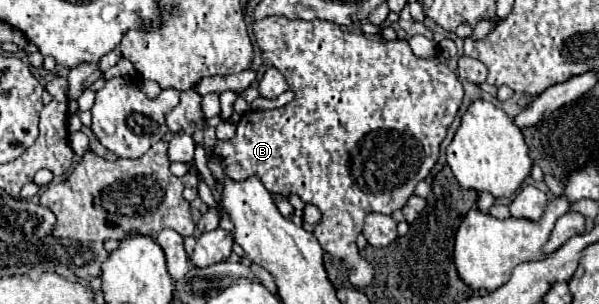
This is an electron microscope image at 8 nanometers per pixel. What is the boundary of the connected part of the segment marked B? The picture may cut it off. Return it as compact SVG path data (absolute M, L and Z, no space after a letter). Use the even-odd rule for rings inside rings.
M271 16L271 18L263 18L263 20L255 20L253 22L253 32L255 32L255 40L259 44L259 48L263 50L263 60L271 66L275 66L283 76L285 80L289 82L289 88L295 92L295 100L289 102L287 106L283 108L275 108L275 110L259 110L259 112L245 112L237 124L237 134L233 140L227 140L227 142L217 142L215 148L213 148L213 154L217 158L223 158L223 168L225 168L225 174L227 178L235 180L235 182L243 182L247 178L253 178L257 176L263 186L269 190L271 196L289 196L289 194L295 194L299 196L303 202L307 204L313 204L321 210L323 218L321 222L315 226L315 238L319 240L321 248L325 252L329 252L331 256L337 256L341 258L347 268L349 268L349 280L353 286L357 288L365 288L371 278L373 278L373 268L369 266L367 260L363 260L359 256L359 250L355 246L355 238L361 234L361 222L363 222L363 216L369 214L369 212L381 212L381 214L393 214L397 208L403 208L405 202L409 200L409 196L413 194L417 182L425 180L427 174L431 172L431 168L435 166L437 158L439 158L439 146L447 134L447 128L453 124L453 118L457 116L457 110L463 102L463 86L459 82L459 78L455 76L453 70L447 68L445 62L441 62L439 58L433 58L433 60L425 60L425 58L419 58L411 52L407 40L393 40L393 42L387 42L387 40L379 40L379 38L367 38L363 34L351 34L351 32L343 32L337 24L331 24L331 22L325 22L325 20L313 20L313 22L305 22L305 20L287 20L287 18L281 18L281 16Z

